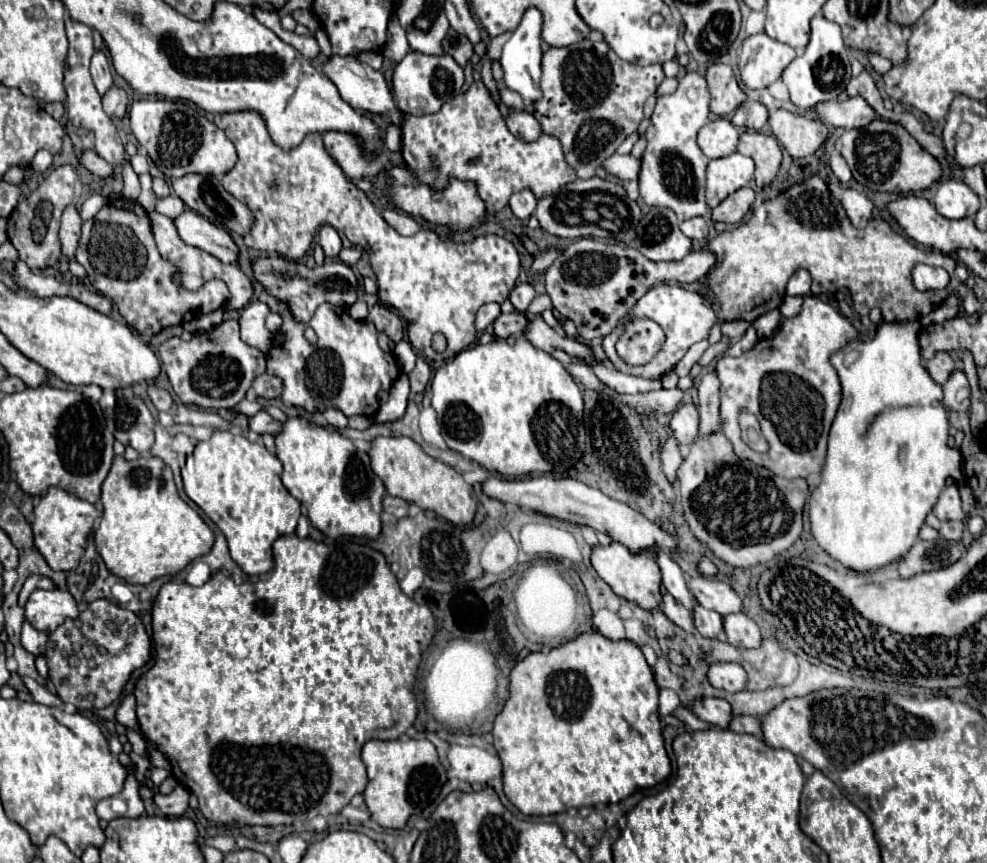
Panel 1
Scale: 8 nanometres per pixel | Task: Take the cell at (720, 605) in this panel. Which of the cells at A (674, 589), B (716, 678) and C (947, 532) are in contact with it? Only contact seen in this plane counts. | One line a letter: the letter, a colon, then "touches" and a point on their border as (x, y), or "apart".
A: touches (689, 591)
B: apart
C: apart

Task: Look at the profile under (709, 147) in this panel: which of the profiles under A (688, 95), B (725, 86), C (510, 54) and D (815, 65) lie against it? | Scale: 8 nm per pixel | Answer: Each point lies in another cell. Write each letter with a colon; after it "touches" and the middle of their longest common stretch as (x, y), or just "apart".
A: touches (696, 140)
B: touches (721, 116)
C: apart
D: apart

